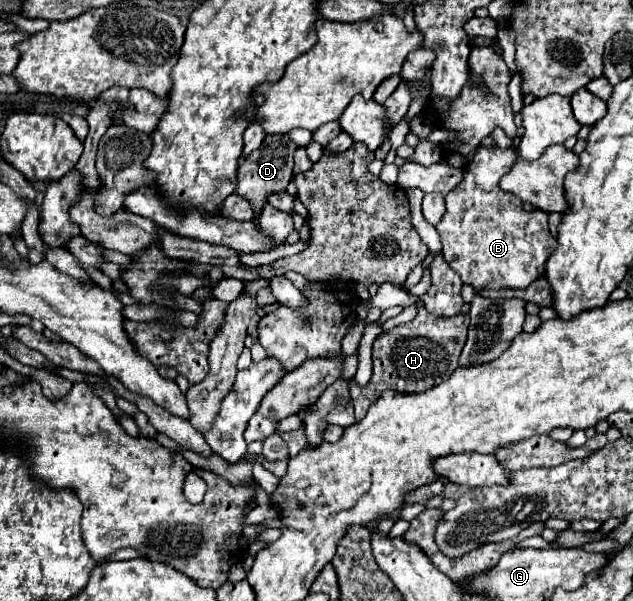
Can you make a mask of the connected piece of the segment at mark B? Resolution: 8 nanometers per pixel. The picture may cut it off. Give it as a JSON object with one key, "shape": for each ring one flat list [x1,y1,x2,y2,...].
{"shape":[[479,147,463,169,463,181,447,193,447,211,437,225,443,257,463,283,481,289,523,289,533,283,557,247,549,233,545,211,525,211,523,203,499,189,499,179,511,171,517,153,513,147]]}

